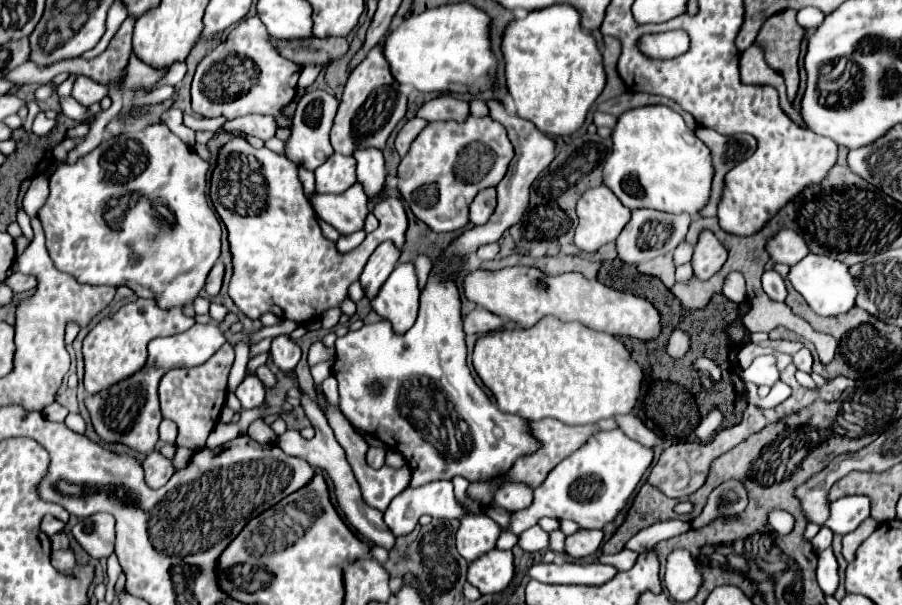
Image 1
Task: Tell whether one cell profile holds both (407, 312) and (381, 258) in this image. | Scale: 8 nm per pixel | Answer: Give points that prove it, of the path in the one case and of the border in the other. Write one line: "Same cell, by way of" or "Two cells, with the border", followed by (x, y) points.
Two cells, with the border (371, 301), (377, 297), (381, 286), (387, 281), (387, 278), (389, 278), (391, 272), (393, 272), (398, 264)

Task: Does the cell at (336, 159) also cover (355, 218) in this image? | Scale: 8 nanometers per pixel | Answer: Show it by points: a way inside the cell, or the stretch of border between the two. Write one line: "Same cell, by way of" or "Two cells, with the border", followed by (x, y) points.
Two cells, with the border (316, 191), (321, 194), (342, 194), (343, 192), (346, 192), (349, 188), (351, 188), (351, 186), (354, 186), (356, 183), (358, 183)

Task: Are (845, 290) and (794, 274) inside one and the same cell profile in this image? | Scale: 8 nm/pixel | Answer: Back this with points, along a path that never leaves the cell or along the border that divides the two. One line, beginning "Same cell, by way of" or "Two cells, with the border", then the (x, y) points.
Same cell, by way of (820, 286)

